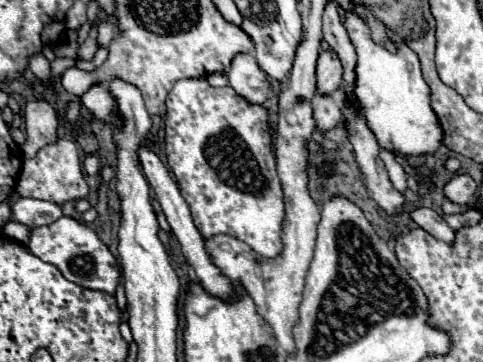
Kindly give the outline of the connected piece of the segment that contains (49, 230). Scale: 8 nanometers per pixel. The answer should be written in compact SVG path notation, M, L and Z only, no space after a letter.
M60 216L52 224L32 228L28 252L38 256L42 262L54 264L66 280L70 280L70 282L74 282L82 288L102 290L102 292L108 292L108 294L116 292L116 286L118 286L118 280L120 280L118 262L110 254L106 244L96 236L96 232L80 220L74 220L70 216Z

